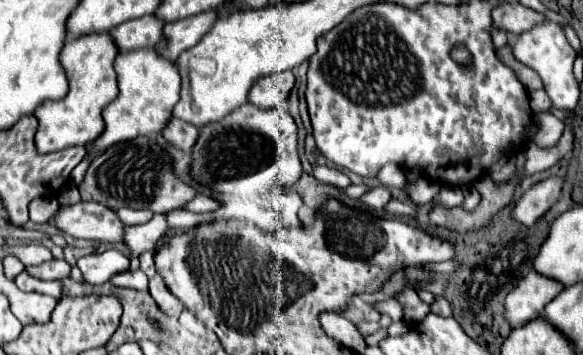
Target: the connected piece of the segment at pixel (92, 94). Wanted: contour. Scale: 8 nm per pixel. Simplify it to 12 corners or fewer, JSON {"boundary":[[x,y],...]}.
{"boundary":[[109,33],[61,51],[69,93],[37,107],[39,153],[95,141],[117,93]]}

